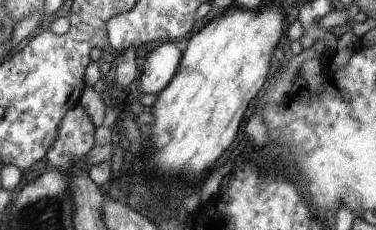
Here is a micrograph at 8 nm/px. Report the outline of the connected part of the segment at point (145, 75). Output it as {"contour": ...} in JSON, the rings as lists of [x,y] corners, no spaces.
{"contour":[[[171,41],[162,43],[156,49],[149,51],[140,73],[140,89],[144,93],[160,93],[166,89],[177,75],[184,52]]]}

